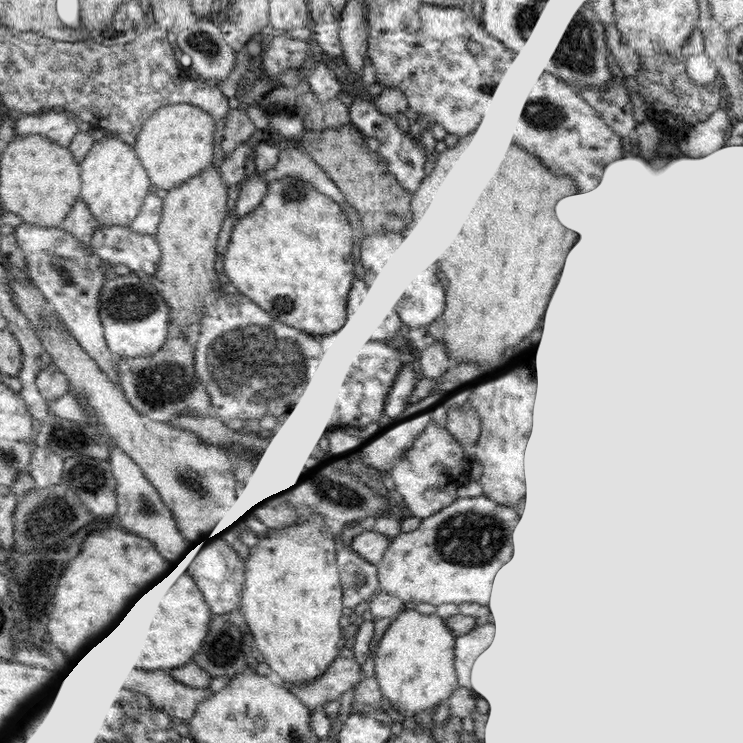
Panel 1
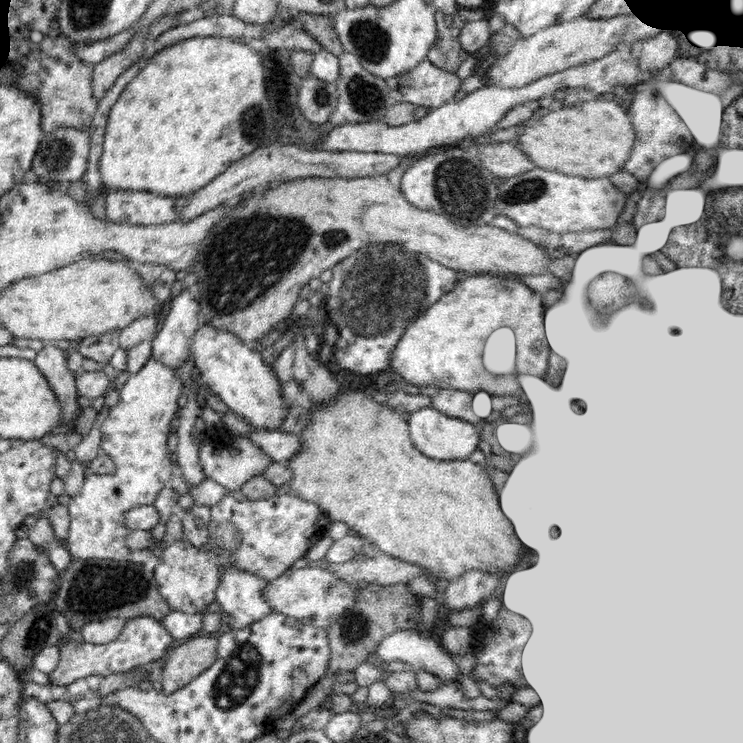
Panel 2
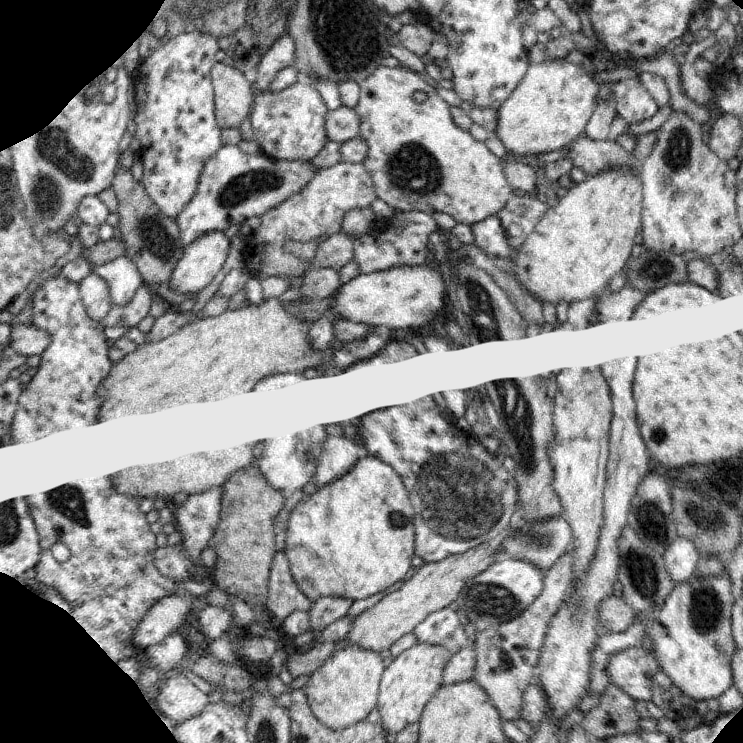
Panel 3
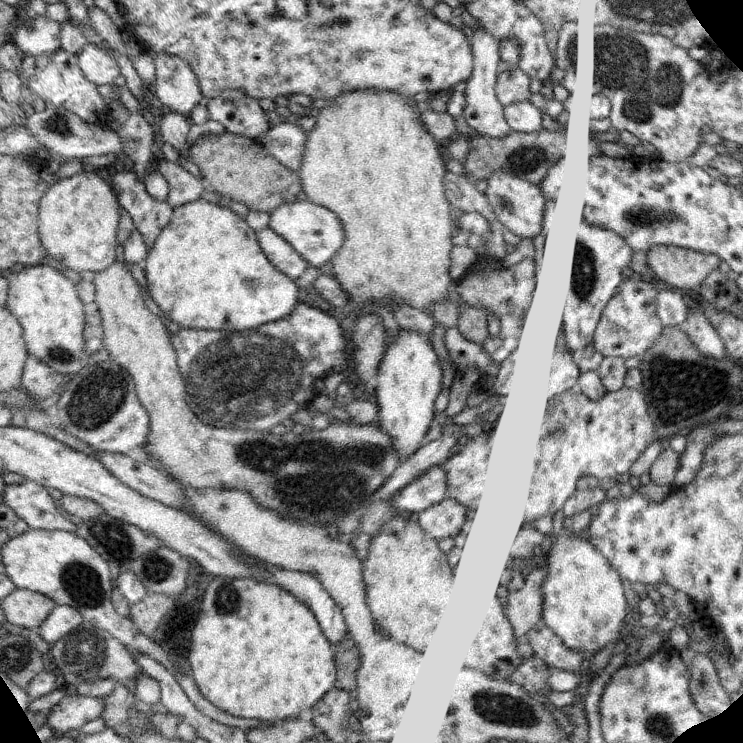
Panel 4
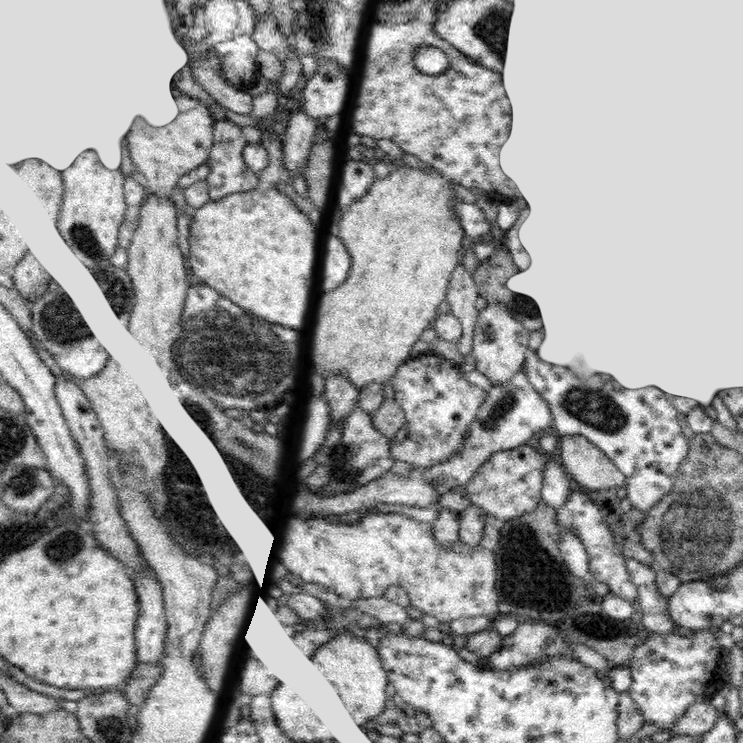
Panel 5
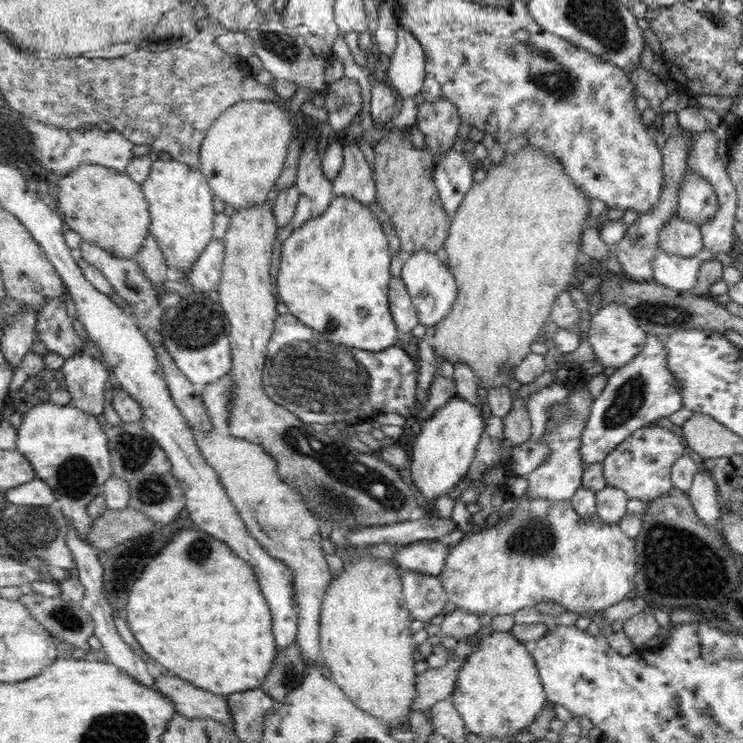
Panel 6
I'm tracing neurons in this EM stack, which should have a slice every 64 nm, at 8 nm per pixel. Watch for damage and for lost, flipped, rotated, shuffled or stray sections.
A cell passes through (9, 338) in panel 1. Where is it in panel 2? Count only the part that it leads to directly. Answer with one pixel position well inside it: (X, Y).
(428, 86)

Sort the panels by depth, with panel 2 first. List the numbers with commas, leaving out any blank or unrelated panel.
2, 5, 4, 6, 3, 1

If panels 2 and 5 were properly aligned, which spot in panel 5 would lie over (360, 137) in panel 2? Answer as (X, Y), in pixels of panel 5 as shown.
(52, 433)

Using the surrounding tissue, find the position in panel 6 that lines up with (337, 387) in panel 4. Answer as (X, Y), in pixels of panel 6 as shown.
(385, 424)

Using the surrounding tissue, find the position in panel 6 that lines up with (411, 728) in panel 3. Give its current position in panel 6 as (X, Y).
(141, 172)

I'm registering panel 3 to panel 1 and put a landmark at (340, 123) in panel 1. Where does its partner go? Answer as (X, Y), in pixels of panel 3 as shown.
(220, 589)

